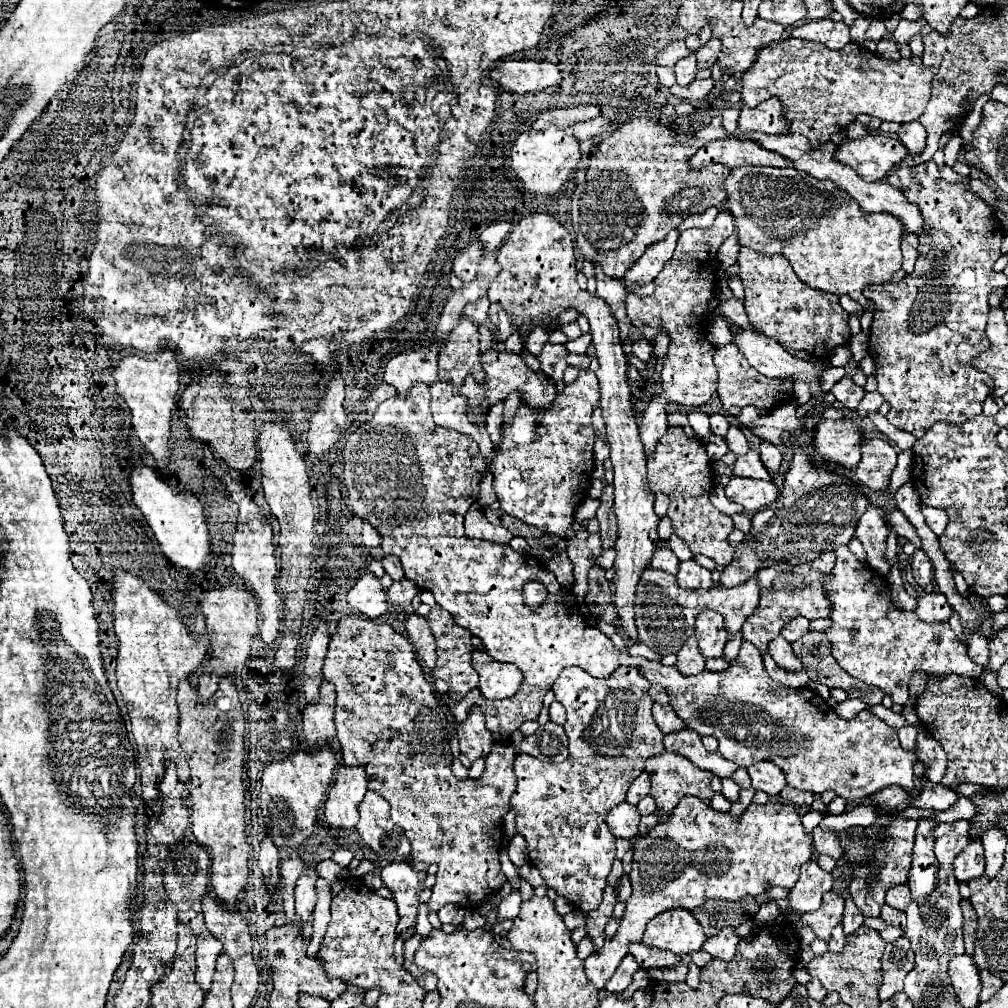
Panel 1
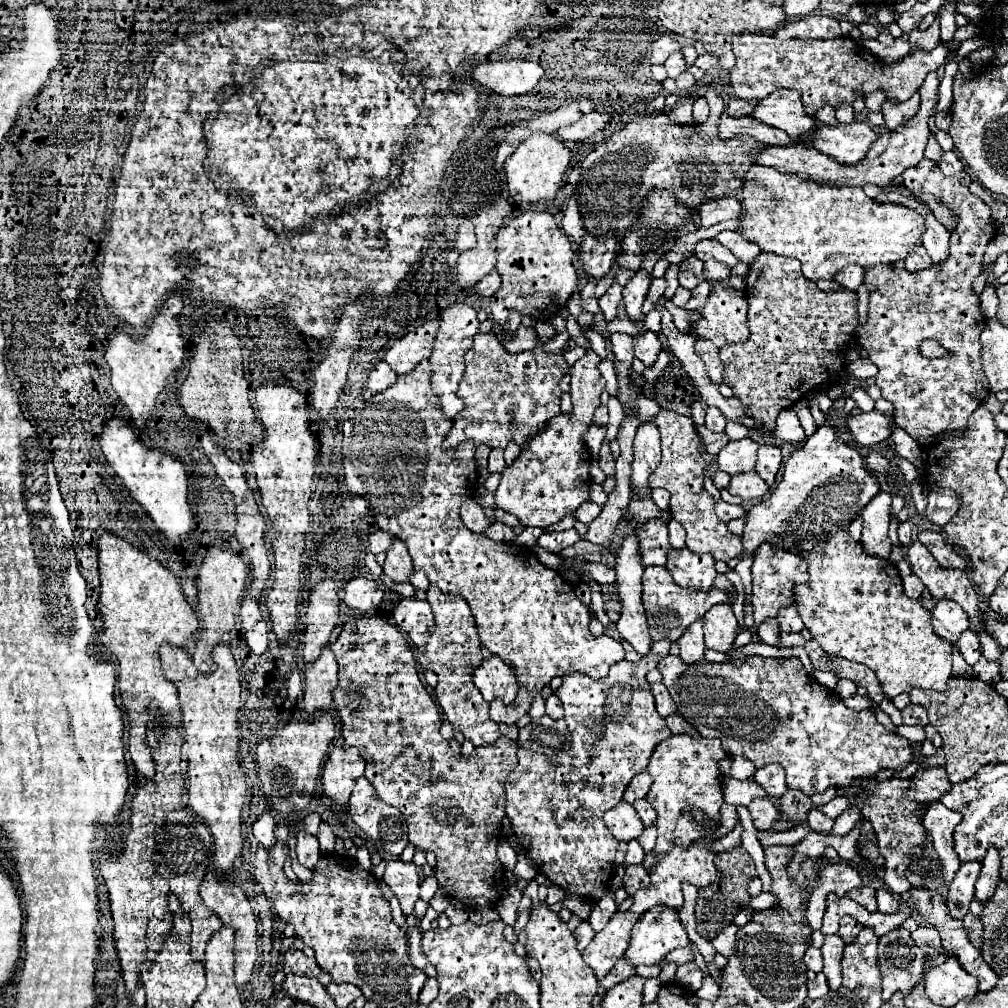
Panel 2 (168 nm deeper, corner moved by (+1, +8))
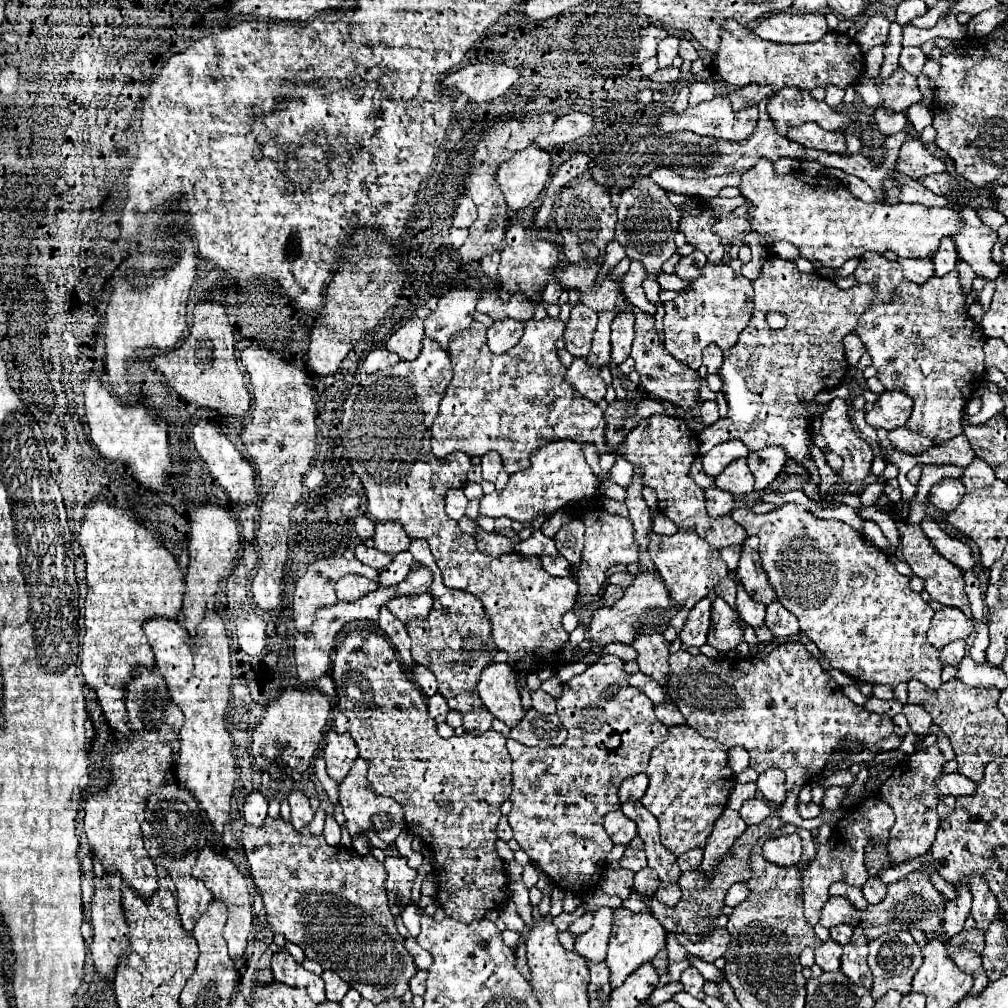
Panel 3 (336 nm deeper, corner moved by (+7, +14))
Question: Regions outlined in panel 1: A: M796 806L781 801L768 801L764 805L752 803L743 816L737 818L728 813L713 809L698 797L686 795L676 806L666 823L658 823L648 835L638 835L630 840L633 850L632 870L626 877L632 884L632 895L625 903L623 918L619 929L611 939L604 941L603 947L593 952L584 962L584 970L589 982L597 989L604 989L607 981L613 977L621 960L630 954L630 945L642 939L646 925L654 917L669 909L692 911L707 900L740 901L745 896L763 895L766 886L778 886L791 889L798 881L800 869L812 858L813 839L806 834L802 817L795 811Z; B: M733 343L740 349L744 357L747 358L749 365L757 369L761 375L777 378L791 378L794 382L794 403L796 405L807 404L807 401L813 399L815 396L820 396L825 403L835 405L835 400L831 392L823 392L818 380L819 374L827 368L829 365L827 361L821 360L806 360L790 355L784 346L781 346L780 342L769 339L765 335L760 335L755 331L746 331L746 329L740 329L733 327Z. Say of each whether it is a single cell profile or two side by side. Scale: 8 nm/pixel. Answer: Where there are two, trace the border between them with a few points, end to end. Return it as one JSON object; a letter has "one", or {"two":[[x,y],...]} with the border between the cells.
{"A":"one","B":"one"}

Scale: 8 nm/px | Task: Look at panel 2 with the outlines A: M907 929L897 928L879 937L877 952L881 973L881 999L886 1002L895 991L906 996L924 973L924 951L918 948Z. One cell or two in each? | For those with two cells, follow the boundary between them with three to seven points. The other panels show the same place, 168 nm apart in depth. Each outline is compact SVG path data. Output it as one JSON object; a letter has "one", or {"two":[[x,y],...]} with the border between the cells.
{"A":"one"}

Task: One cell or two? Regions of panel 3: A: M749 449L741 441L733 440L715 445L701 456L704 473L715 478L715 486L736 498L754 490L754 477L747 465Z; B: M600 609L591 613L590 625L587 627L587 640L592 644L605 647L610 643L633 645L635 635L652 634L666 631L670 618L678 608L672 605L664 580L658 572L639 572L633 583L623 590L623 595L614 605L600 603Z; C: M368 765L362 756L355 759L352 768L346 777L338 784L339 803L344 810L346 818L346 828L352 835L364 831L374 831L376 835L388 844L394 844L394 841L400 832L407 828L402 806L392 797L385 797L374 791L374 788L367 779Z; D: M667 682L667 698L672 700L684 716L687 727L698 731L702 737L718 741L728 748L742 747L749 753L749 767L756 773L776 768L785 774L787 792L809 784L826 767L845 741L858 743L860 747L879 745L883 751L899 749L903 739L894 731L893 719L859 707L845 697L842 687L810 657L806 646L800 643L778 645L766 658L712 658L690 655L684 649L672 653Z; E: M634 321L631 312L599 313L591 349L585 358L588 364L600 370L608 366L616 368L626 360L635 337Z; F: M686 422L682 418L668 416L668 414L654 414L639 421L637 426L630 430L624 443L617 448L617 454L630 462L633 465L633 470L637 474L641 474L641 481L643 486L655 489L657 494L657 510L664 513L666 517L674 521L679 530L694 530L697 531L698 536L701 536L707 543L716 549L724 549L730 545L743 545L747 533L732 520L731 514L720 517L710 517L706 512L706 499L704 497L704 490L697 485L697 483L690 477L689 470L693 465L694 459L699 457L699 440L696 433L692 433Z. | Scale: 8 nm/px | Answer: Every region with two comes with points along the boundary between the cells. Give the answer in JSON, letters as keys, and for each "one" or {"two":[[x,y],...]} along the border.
{"A":{"two":[[746,458],[738,457],[733,460],[715,478]]},"B":"one","C":"one","D":"one","E":{"two":[[617,314],[611,322],[609,334],[610,363],[612,366]]},"F":"one"}

